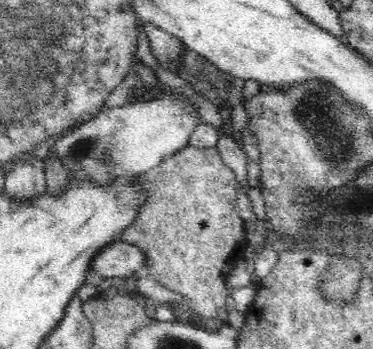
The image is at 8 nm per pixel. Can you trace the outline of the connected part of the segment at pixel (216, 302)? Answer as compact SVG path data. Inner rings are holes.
M186 145L175 153L168 156L158 168L136 176L136 181L142 183L142 189L146 193L146 202L138 208L138 215L132 226L124 230L118 240L132 244L144 252L146 266L143 273L175 292L179 303L183 303L194 320L200 322L202 318L218 317L218 310L228 298L228 272L243 258L249 242L244 221L236 206L235 173L224 165L217 147L194 148Z

